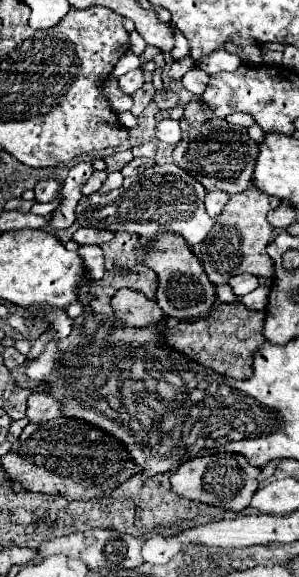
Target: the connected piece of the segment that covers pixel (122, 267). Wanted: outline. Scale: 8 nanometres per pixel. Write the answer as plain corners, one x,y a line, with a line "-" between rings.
116,233
116,237
102,247
106,259
106,273
100,281
90,283
90,291
96,295
114,295
120,289
134,289
148,299
156,293
156,275
152,269
136,261
138,237
132,233

